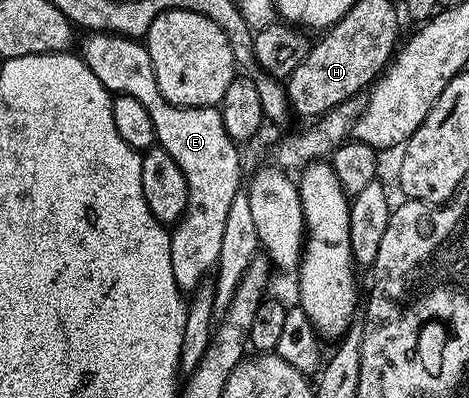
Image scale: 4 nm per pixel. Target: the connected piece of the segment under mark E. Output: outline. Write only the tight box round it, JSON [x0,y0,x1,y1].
[79,30,243,293]

